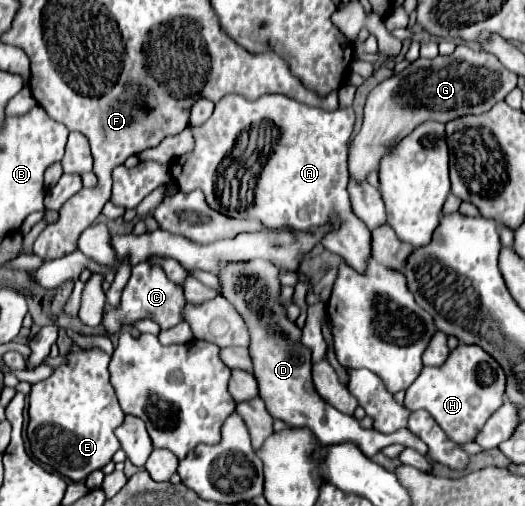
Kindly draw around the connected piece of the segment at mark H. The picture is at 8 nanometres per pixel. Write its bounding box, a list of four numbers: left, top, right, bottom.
[404,344,506,444]

